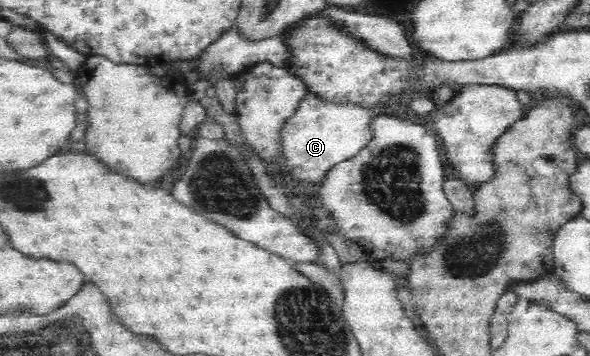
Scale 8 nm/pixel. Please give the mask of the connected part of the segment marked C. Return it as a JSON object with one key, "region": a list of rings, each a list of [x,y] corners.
{"region":[[[305,94],[278,132],[280,157],[291,180],[309,185],[323,182],[328,170],[356,156],[367,146],[371,138],[368,126],[372,118],[372,110],[355,105],[329,104],[314,94]]]}

